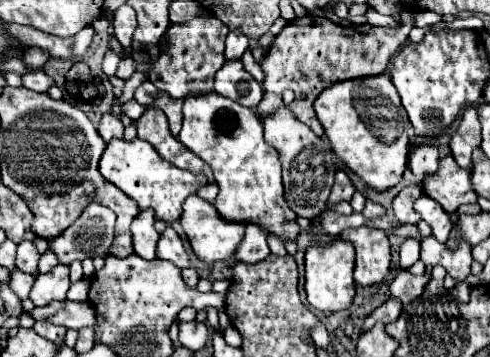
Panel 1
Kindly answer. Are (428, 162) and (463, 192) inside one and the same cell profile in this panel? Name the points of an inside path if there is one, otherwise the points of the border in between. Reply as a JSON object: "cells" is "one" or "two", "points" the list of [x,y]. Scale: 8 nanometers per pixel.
{"cells":"two","points":[[421,185],[438,169],[439,159],[441,156]]}

